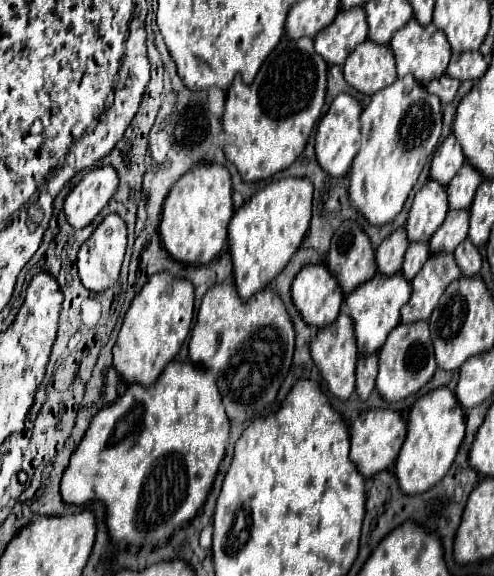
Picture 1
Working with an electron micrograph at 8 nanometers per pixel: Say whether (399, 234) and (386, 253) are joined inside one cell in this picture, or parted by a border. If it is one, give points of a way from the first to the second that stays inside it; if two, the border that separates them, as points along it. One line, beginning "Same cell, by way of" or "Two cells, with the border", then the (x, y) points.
Same cell, by way of (386, 251)

